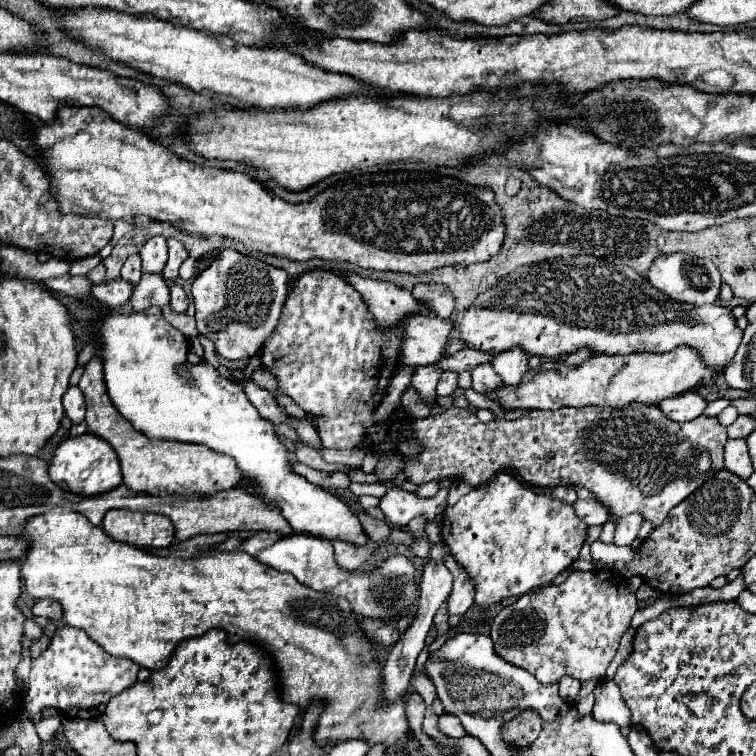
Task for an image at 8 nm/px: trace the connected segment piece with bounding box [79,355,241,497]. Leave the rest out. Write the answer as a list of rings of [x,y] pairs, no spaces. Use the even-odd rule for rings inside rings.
[[[95,355],[83,371],[79,381],[79,389],[85,395],[87,417],[85,423],[89,433],[105,439],[117,453],[123,471],[123,483],[133,493],[153,493],[153,495],[209,495],[221,489],[231,489],[241,481],[241,473],[227,455],[219,455],[205,445],[197,443],[177,443],[177,441],[153,441],[145,437],[141,431],[133,429],[133,425],[119,415],[115,405],[111,403],[105,379],[103,379],[103,359]]]

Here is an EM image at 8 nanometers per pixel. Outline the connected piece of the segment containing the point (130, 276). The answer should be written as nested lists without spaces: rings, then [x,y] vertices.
[[[131,255],[123,269],[121,269],[121,279],[123,281],[129,281],[131,285],[137,285],[139,279],[141,279],[141,257],[139,255]]]

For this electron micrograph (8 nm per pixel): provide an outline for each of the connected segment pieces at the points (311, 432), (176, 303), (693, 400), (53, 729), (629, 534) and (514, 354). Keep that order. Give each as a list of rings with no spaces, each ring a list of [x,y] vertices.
[[[297,421],[297,433],[299,433],[301,439],[305,439],[309,445],[313,445],[313,447],[321,447],[321,439],[319,439],[317,431],[315,431],[313,427],[309,427],[307,423]]]
[[[173,285],[173,287],[171,287],[171,307],[173,307],[177,313],[185,313],[187,307],[189,307],[189,297],[185,295],[183,287],[179,287],[179,285]]]
[[[689,391],[689,393],[681,393],[679,397],[671,397],[671,399],[661,401],[659,407],[673,421],[685,423],[685,421],[699,417],[705,411],[707,399],[701,397],[697,391]]]
[[[51,717],[51,719],[41,719],[37,723],[37,733],[43,739],[43,743],[53,743],[53,739],[57,737],[57,729],[59,729],[59,719]]]
[[[631,513],[623,519],[619,519],[617,521],[617,531],[615,531],[615,545],[631,545],[631,541],[639,533],[643,521],[645,519],[639,513]]]
[[[515,347],[515,349],[507,349],[503,353],[493,355],[491,367],[503,379],[505,385],[517,385],[529,369],[527,359],[529,359],[529,355],[523,353],[523,349]]]

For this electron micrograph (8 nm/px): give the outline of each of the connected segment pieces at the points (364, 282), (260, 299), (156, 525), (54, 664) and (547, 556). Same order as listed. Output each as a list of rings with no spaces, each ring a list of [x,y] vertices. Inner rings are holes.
[[[355,273],[347,275],[347,283],[351,283],[361,293],[363,301],[367,303],[369,311],[375,317],[375,323],[377,323],[379,331],[393,329],[393,325],[403,315],[407,315],[411,311],[425,313],[428,316],[434,315],[429,313],[422,303],[411,299],[411,291],[409,289],[395,287],[393,283],[365,279],[365,277],[359,277]]]
[[[223,249],[191,287],[197,307],[197,329],[215,343],[221,357],[231,361],[247,359],[263,347],[263,341],[277,327],[287,293],[289,277],[283,269],[247,257],[235,249]]]
[[[113,509],[107,511],[101,527],[111,539],[137,547],[167,547],[175,537],[171,519],[155,513],[133,513]]]
[[[63,625],[57,629],[47,651],[31,661],[24,695],[25,709],[29,713],[27,719],[35,721],[45,707],[61,709],[65,715],[79,719],[99,717],[111,697],[137,681],[137,671],[139,667],[133,661],[107,655],[107,651],[95,645],[81,629]],[[63,701],[67,705],[63,705]]]
[[[497,473],[491,481],[487,481],[487,485],[481,485],[481,487],[471,489],[471,491],[469,491],[467,495],[463,495],[453,507],[449,507],[449,509],[445,511],[445,517],[443,517],[443,531],[441,531],[443,541],[447,543],[451,555],[457,557],[457,563],[459,563],[459,565],[467,571],[467,575],[471,577],[471,583],[475,585],[475,603],[477,603],[477,605],[489,607],[489,605],[499,603],[499,601],[505,599],[505,597],[521,597],[521,595],[529,593],[529,591],[535,589],[535,587],[547,585],[547,583],[551,583],[561,571],[565,571],[565,569],[579,557],[579,551],[581,551],[581,547],[583,547],[583,543],[585,543],[585,537],[587,537],[587,525],[583,525],[583,521],[575,515],[573,505],[555,501],[555,499],[549,497],[549,493],[541,493],[541,495],[537,495],[537,493],[541,493],[541,491],[537,491],[537,489],[525,485],[525,483],[519,481],[519,477],[515,477],[513,473]]]

